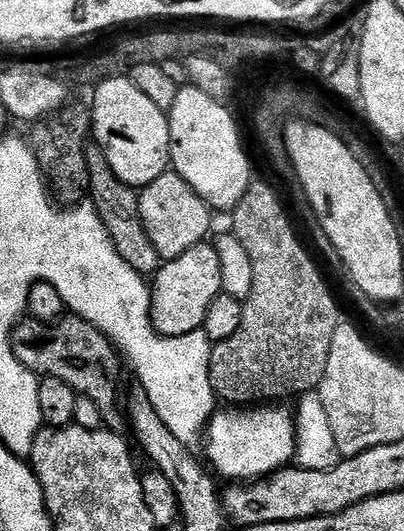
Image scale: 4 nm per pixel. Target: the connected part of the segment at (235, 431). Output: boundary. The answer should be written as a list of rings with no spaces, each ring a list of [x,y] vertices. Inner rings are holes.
[[[248,405],[243,409],[217,410],[209,419],[206,428],[206,443],[208,439],[208,459],[211,470],[224,481],[255,481],[272,475],[283,467],[289,466],[298,448],[298,428],[293,412],[283,411],[280,405]]]

